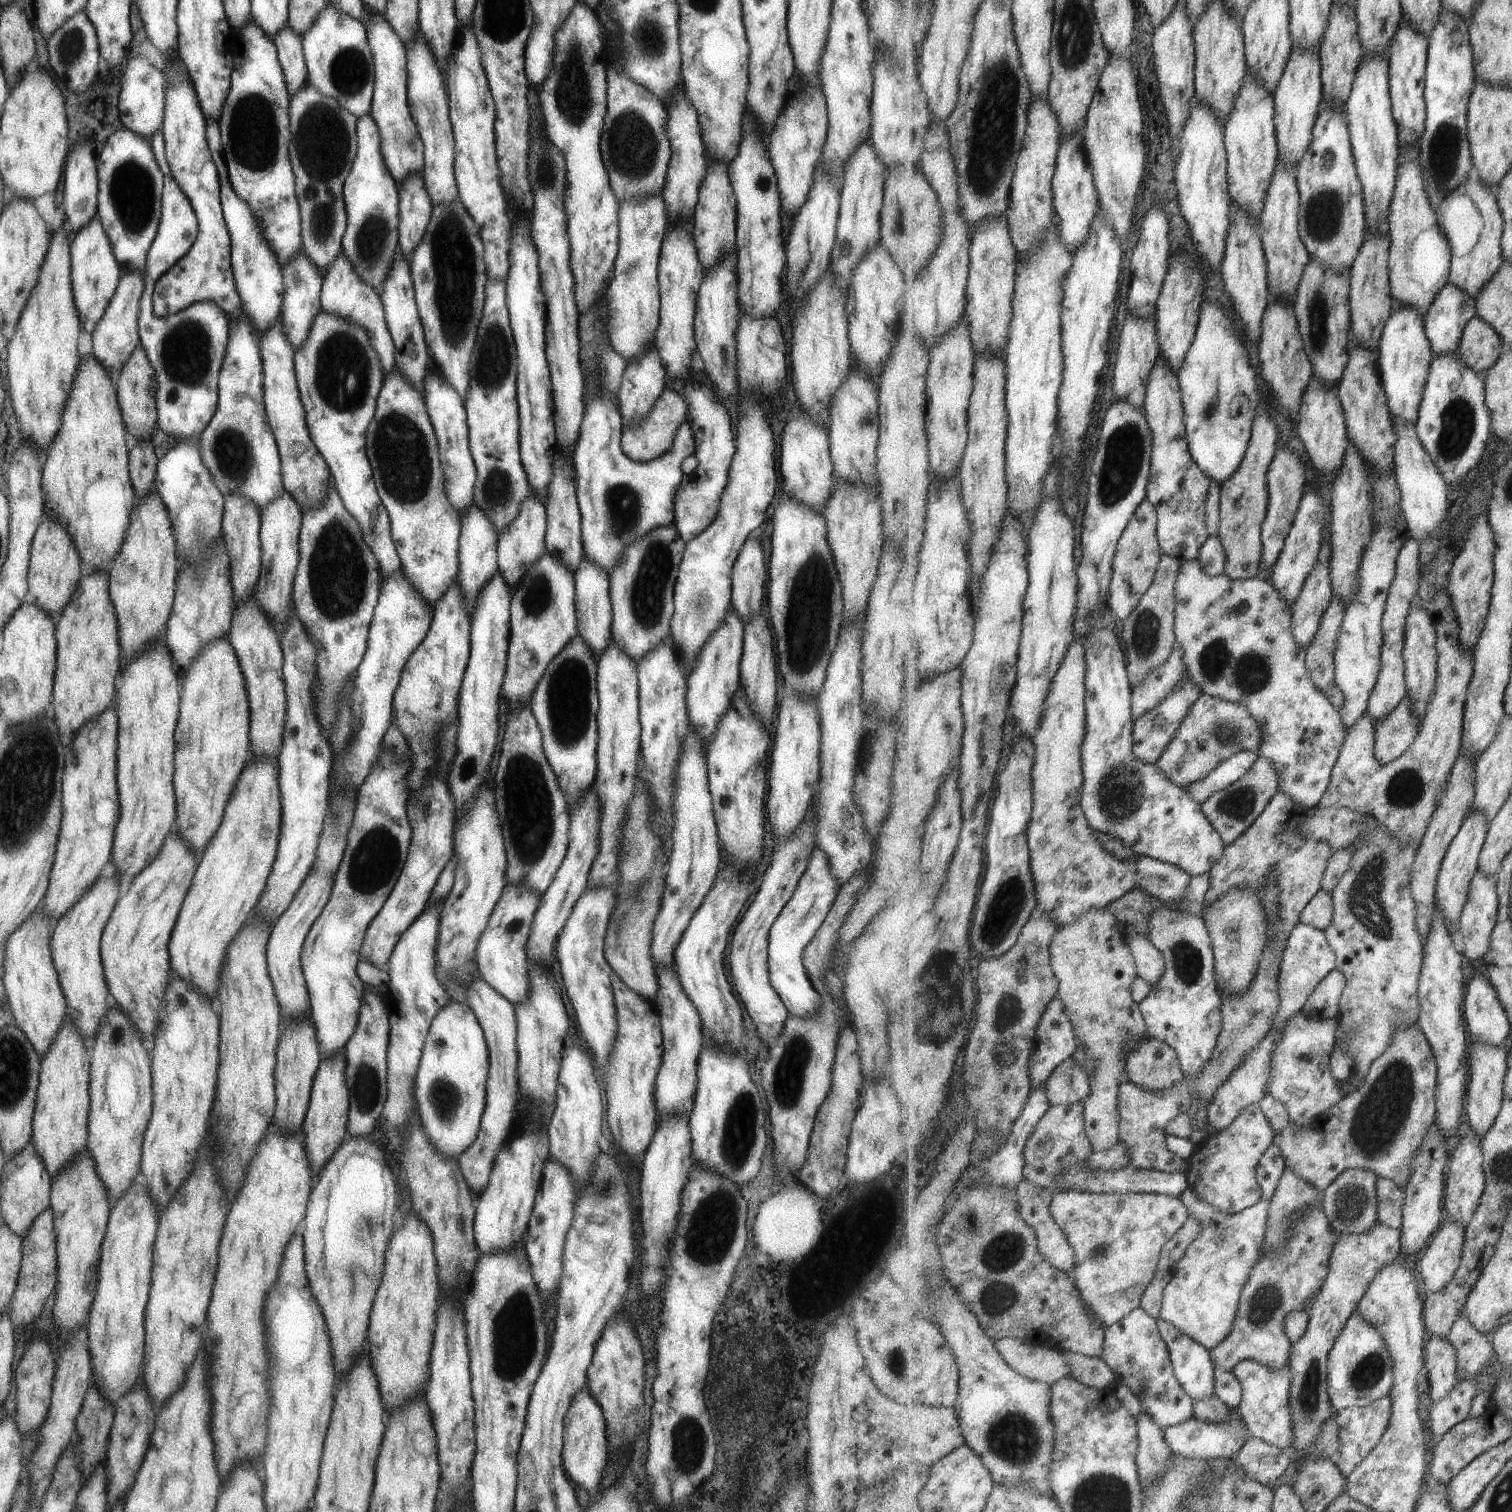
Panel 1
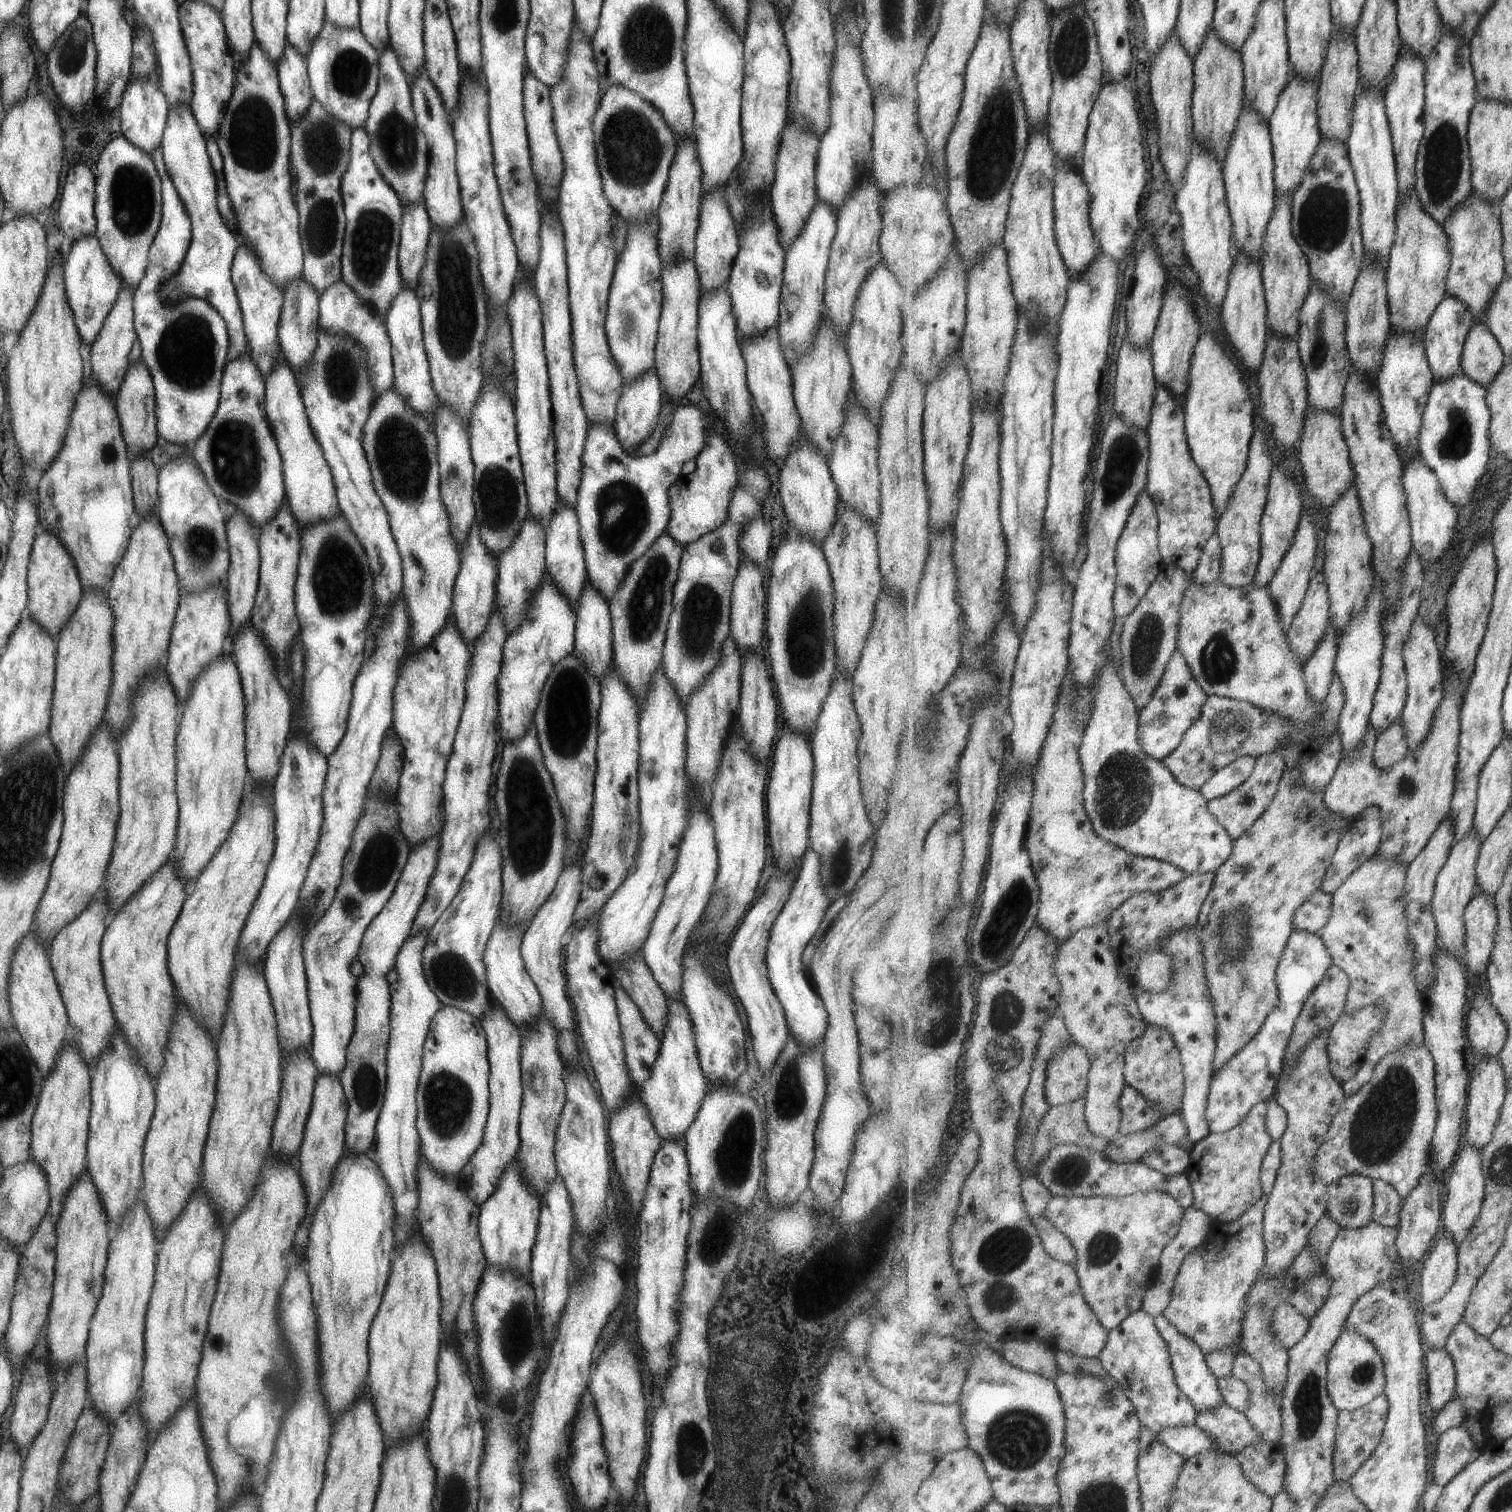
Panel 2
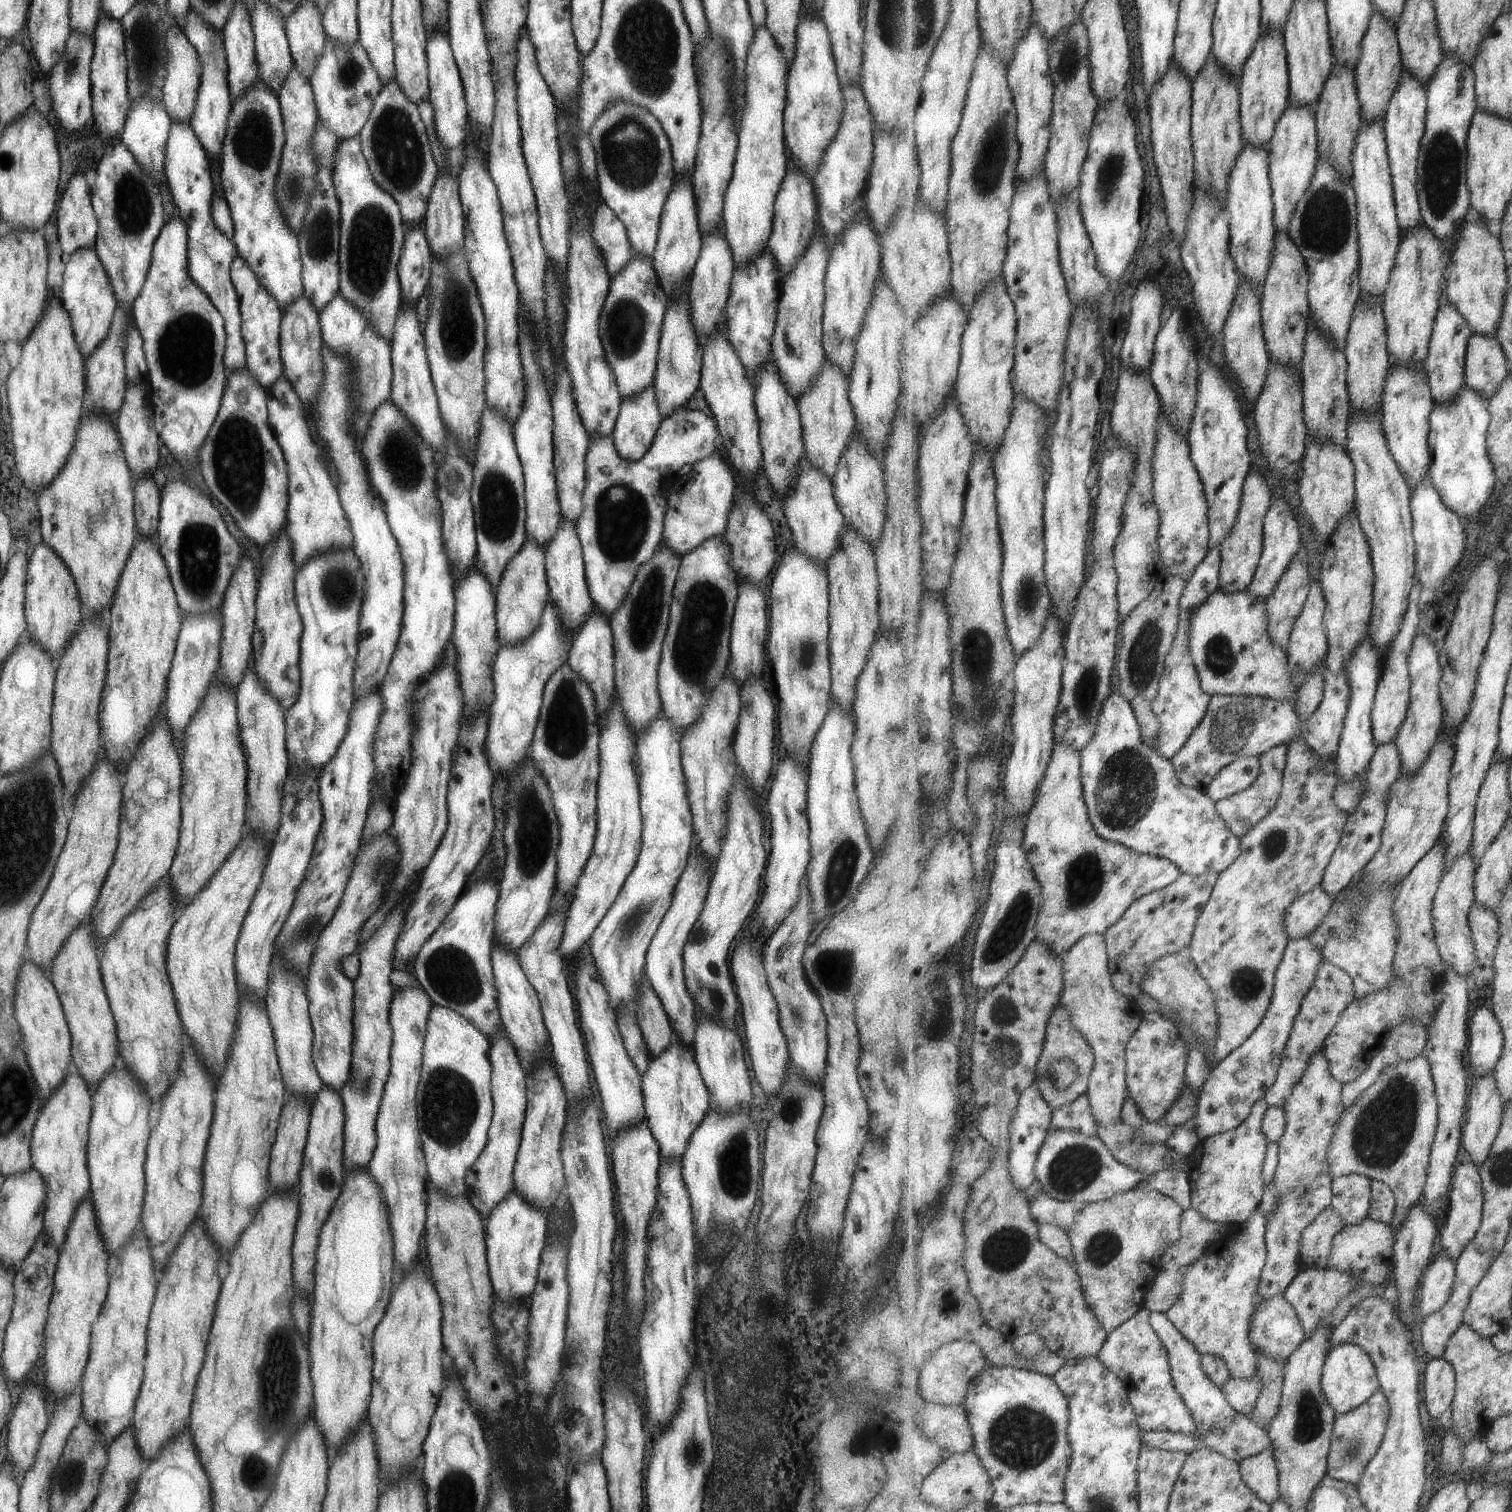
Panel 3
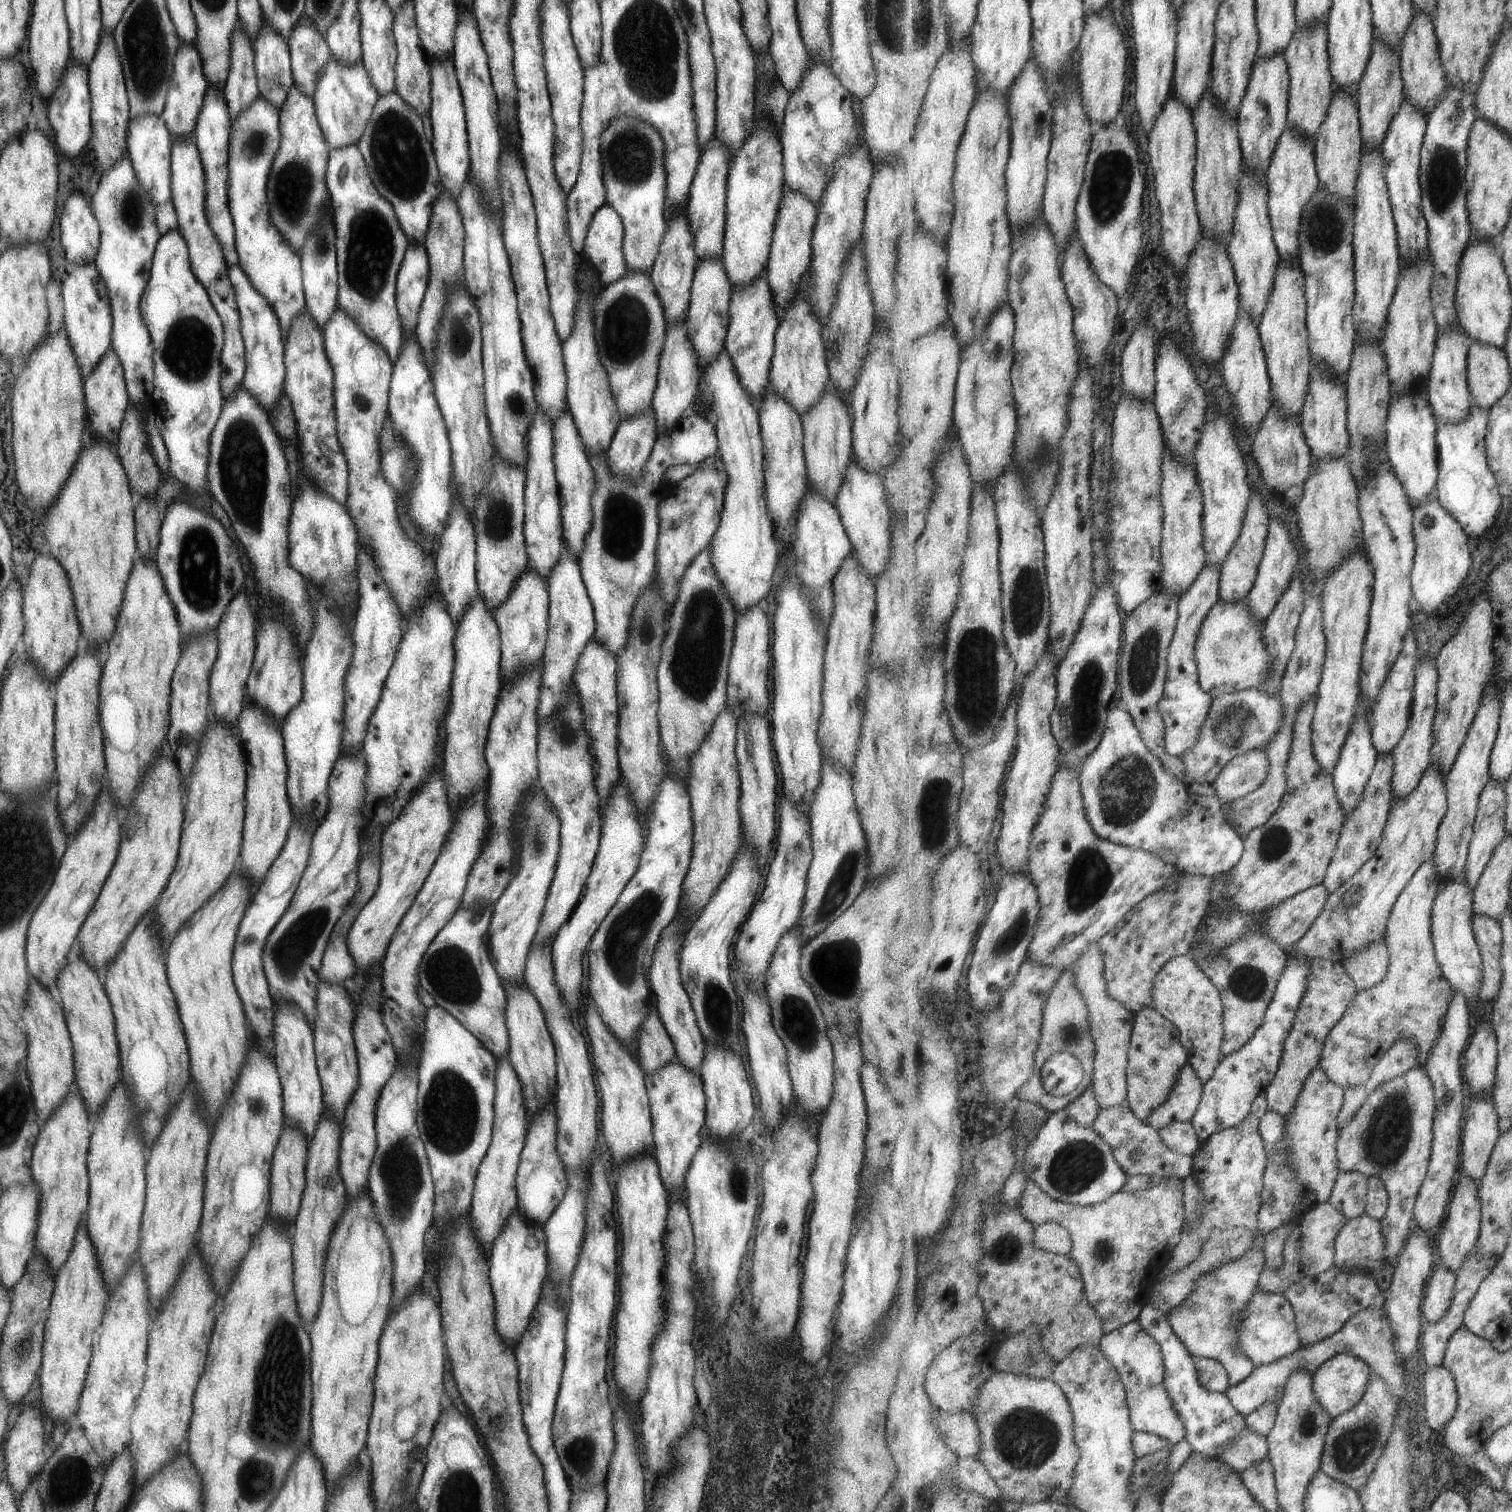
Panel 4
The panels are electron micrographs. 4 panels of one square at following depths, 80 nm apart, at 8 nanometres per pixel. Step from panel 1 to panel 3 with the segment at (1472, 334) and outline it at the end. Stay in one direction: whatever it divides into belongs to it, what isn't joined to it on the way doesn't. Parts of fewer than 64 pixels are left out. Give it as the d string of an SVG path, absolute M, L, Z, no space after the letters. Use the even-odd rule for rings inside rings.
M1474 334L1468 344L1466 354L1466 384L1476 390L1485 400L1489 400L1501 388L1507 377L1511 376L1506 351L1502 343L1489 335Z

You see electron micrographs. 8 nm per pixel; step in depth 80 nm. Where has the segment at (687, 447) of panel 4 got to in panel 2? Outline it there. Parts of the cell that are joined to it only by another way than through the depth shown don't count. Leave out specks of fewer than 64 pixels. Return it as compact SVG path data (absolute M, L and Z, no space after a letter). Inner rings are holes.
M677 406L672 410L670 421L664 430L655 451L633 458L619 444L612 426L602 423L589 424L583 452L580 458L580 483L576 492L574 511L578 520L578 533L584 552L586 580L592 589L598 591L607 601L614 596L619 583L626 577L630 564L639 558L666 530L670 514L668 491L672 484L681 477L679 471L687 460L695 458L705 446L710 422L705 413L695 406Z

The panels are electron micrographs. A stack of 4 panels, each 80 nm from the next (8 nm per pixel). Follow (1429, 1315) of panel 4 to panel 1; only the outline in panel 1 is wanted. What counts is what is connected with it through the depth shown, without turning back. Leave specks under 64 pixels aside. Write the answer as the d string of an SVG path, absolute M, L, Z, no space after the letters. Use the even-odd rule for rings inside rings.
M1448 1220L1434 1234L1427 1250L1418 1256L1418 1269L1427 1293L1440 1293L1452 1280L1462 1264L1466 1228Z

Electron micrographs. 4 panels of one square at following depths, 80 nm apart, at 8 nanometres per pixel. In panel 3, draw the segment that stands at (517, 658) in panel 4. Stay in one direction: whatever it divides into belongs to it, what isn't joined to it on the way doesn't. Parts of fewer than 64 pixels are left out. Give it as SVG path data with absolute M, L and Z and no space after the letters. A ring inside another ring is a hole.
M527 536L518 551L509 559L495 590L495 622L499 646L521 642L539 624L539 614L547 602L547 585L543 550Z

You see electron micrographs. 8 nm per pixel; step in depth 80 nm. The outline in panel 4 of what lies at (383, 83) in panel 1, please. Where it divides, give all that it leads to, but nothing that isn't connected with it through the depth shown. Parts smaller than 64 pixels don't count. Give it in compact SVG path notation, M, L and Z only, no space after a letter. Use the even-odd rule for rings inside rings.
M395 91L390 92L375 101L369 120L355 145L363 155L373 186L391 204L408 242L423 244L434 200L442 192L443 186L421 117Z

